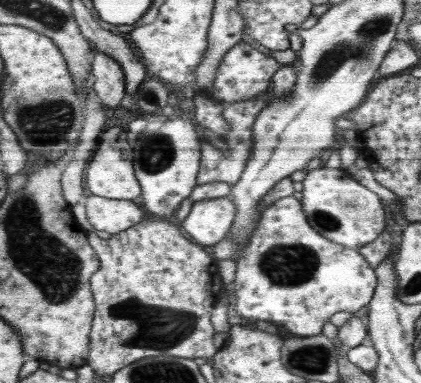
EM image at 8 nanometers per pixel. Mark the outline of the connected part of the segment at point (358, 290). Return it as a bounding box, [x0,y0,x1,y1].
[235,196,377,336]

